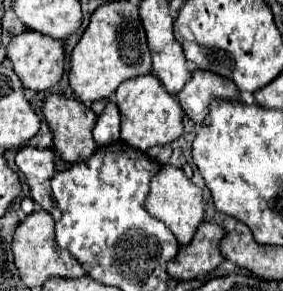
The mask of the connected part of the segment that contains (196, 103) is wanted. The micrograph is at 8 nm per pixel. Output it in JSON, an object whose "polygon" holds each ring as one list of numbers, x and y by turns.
{"polygon":[[192,70,192,76,186,82,184,90,178,92,178,100,182,100,182,110,192,122,198,124,202,124,208,116,212,96,224,100,238,100,240,92,236,84,232,84,232,80,226,80,208,70]]}

